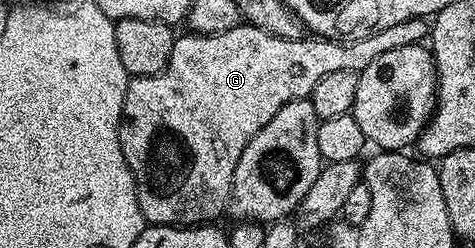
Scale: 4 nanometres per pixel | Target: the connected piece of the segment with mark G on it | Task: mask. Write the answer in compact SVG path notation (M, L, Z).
M424 18L408 19L379 33L371 33L371 37L352 41L271 37L271 33L263 33L263 29L248 25L214 35L184 34L174 38L171 57L165 68L154 75L130 78L123 97L119 145L135 177L139 209L149 225L195 227L217 221L221 214L226 214L235 165L239 165L243 149L247 149L251 137L255 137L255 133L259 133L259 129L263 129L263 125L267 125L287 101L310 98L315 85L319 85L327 73L360 73L375 61L375 57L383 57L383 53L391 53L391 49L424 44L430 38L431 27Z

